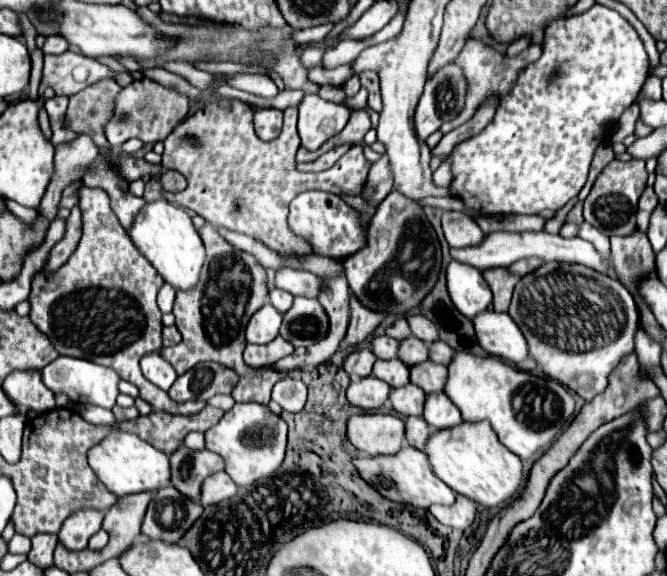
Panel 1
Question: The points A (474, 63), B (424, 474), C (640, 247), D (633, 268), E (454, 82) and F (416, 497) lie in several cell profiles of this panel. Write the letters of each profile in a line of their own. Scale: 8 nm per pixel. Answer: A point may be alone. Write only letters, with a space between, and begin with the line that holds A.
A
B F
C D
E

